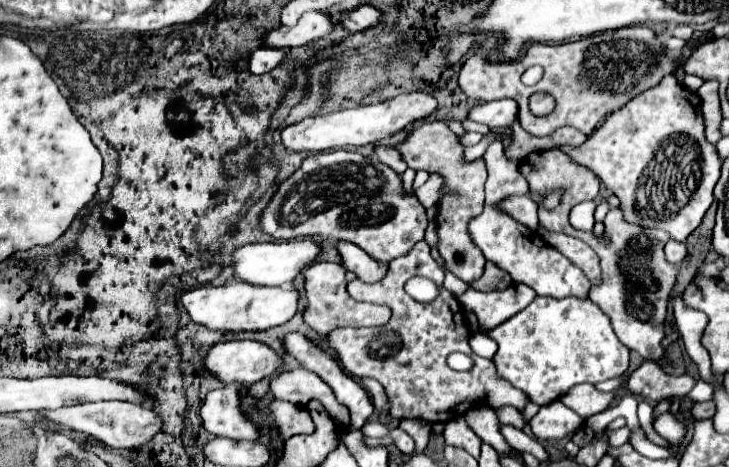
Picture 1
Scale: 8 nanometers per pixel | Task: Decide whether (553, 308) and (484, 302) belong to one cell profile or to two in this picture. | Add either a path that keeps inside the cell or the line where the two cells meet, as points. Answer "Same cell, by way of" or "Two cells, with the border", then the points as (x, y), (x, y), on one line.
Two cells, with the border (486, 333), (525, 309), (537, 295)

